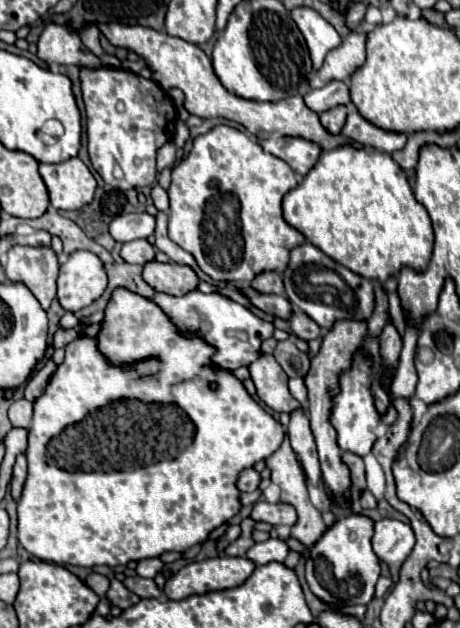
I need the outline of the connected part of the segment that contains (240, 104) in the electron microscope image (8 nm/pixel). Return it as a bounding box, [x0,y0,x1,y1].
[97,22,353,150]

